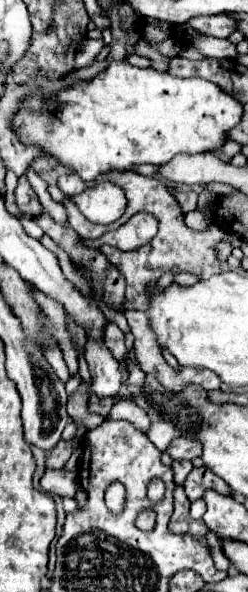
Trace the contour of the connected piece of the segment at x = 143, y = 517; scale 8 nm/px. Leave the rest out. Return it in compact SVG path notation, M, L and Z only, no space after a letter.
M144 510L144 512L138 514L138 518L136 518L136 524L140 526L140 530L152 530L152 528L154 528L154 522L156 522L154 510Z

